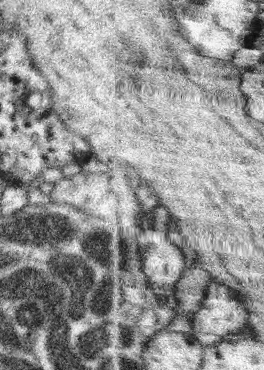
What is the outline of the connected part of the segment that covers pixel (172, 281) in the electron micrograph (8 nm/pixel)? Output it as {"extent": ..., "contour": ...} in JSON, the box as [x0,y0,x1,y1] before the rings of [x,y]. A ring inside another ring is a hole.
{"extent":[142,224,188,298],"contour":[[[148,224],[142,228],[144,246],[144,271],[149,275],[152,288],[161,298],[175,295],[177,283],[188,267],[180,248],[168,240],[166,229],[152,229]]]}

